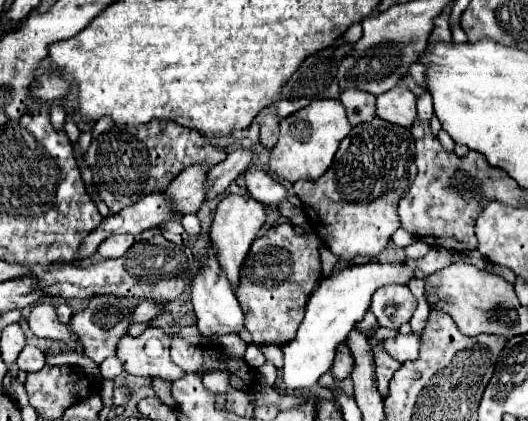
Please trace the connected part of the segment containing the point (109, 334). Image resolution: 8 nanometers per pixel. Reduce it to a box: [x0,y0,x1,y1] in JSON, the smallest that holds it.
[70,294,136,364]

